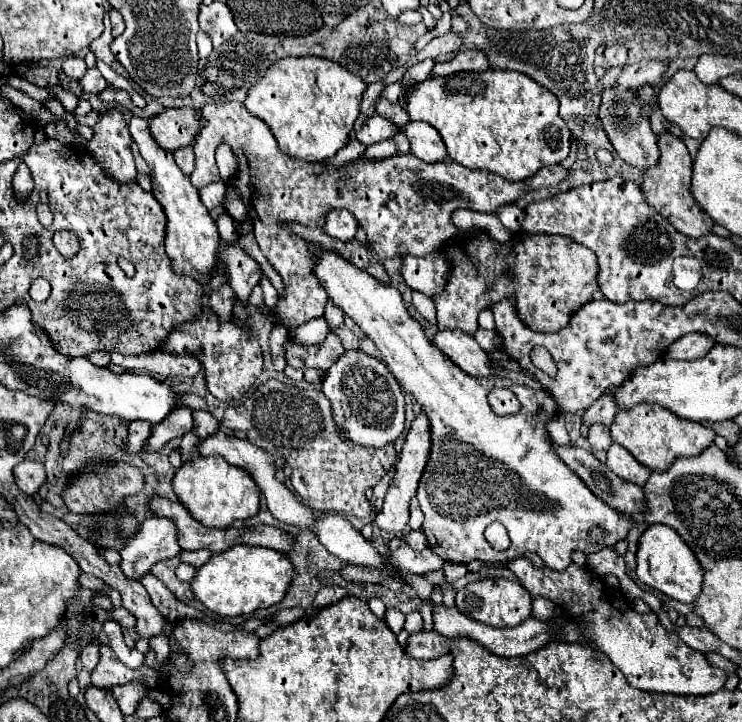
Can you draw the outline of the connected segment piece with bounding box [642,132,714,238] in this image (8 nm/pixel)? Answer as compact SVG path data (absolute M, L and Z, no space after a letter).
M670 132L664 136L658 136L658 146L660 146L660 162L644 172L644 182L642 190L646 192L646 200L652 208L656 208L664 218L674 224L676 230L684 232L686 236L700 238L708 234L714 226L714 220L698 208L698 202L694 202L694 196L690 196L690 176L692 176L692 158L684 146L684 142Z

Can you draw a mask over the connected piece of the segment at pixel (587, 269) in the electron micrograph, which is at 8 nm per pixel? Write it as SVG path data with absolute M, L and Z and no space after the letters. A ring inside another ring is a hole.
M480 232L478 236L474 236L470 240L456 236L456 238L448 240L442 248L450 260L450 278L448 278L446 290L434 298L440 330L458 328L472 336L478 328L478 320L476 320L478 312L482 308L490 308L504 296L512 296L512 298L516 298L518 314L532 330L558 332L560 328L564 328L568 324L568 320L576 312L576 308L586 304L588 300L592 300L592 292L598 290L598 284L596 284L598 262L596 262L594 252L570 238L564 238L564 236L540 234L540 236L524 236L522 238L522 236L514 234L514 238L510 242L500 244L500 242L492 240L486 232Z

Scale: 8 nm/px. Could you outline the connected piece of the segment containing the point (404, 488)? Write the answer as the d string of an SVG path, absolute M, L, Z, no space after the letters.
M420 412L414 422L412 422L412 428L406 436L406 442L402 446L402 452L400 452L400 458L398 458L398 464L396 464L396 474L394 474L394 480L388 488L388 494L384 498L384 508L378 512L376 516L376 524L386 530L386 532L402 532L408 524L408 504L410 500L416 496L416 488L418 488L418 480L424 472L424 466L426 466L426 460L430 456L430 420L424 412Z

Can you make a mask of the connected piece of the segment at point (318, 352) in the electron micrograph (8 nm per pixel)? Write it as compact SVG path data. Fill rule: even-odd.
M328 334L322 346L302 346L296 342L286 344L286 360L294 368L320 368L328 370L338 356L342 356L344 348L336 334Z

